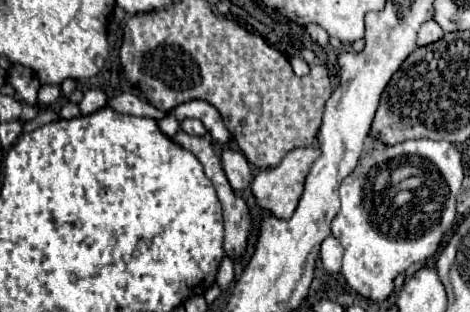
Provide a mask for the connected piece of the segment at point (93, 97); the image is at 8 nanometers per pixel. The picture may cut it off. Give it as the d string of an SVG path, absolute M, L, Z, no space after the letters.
M90 89L84 99L80 101L80 111L82 115L90 115L106 105L106 93L102 89Z

